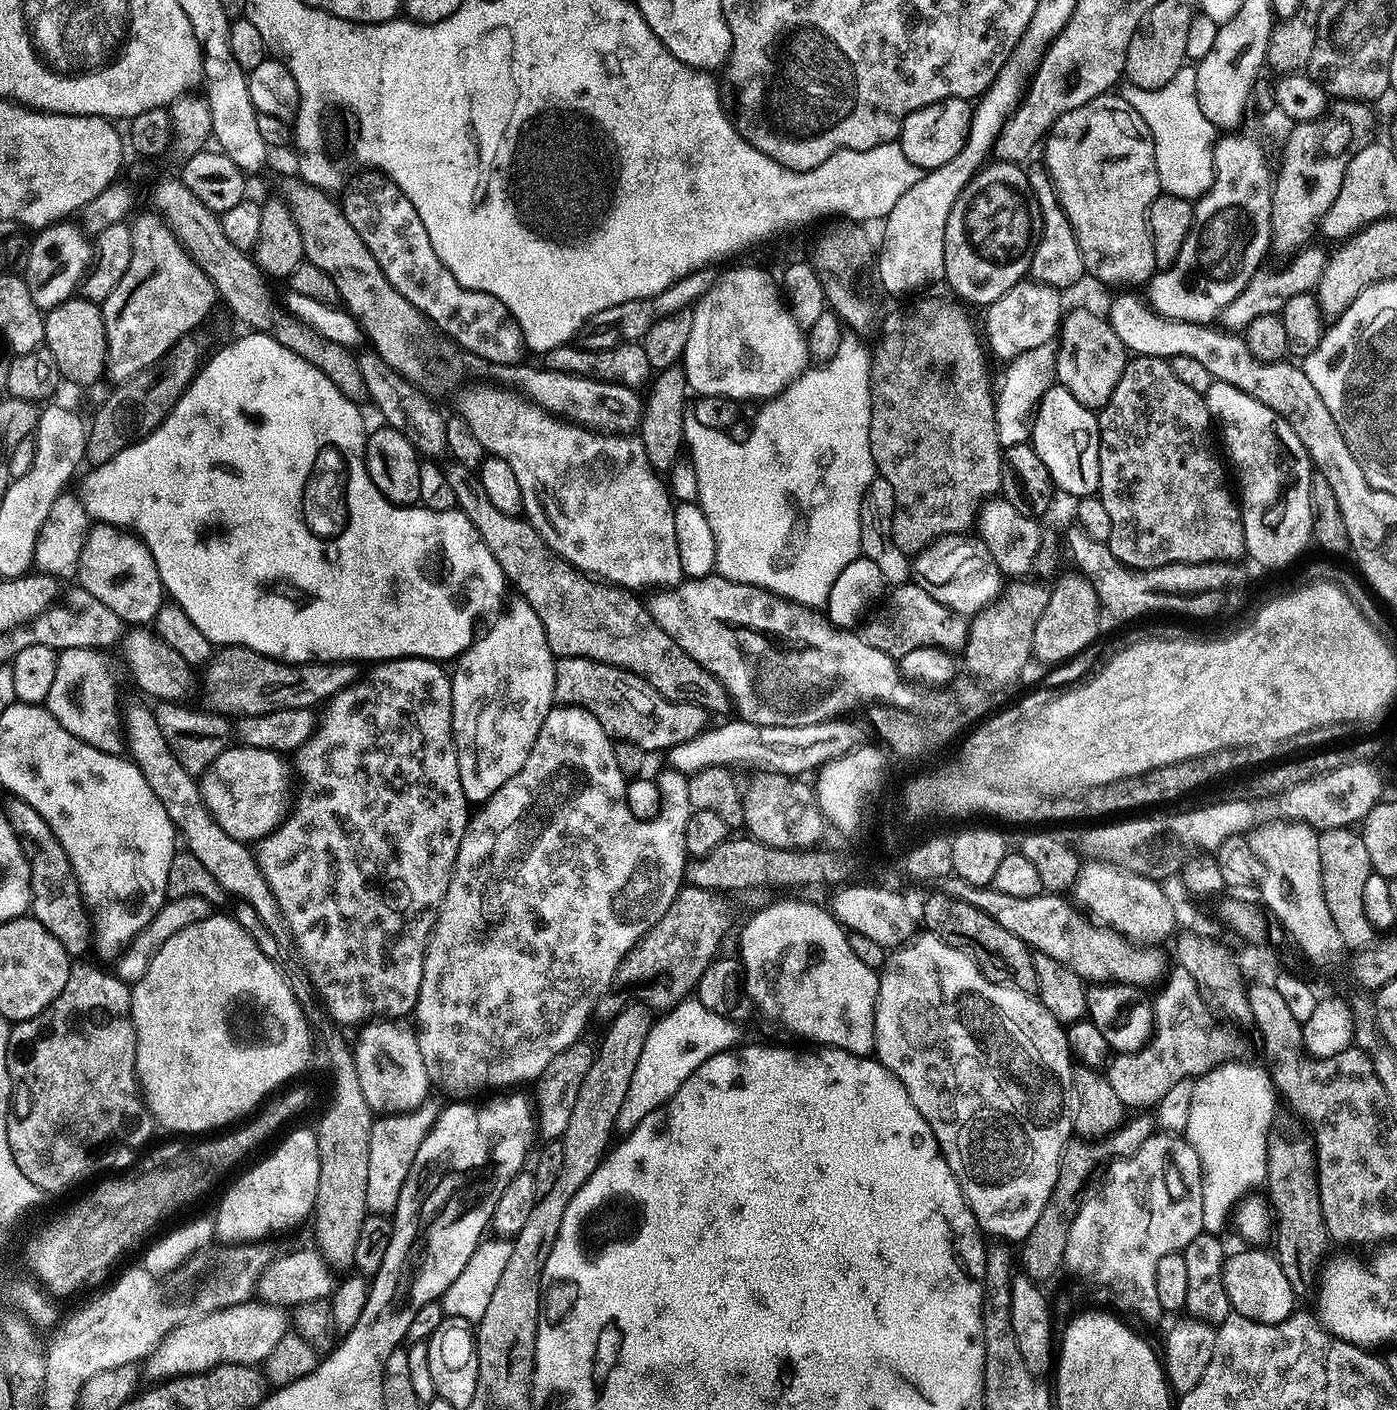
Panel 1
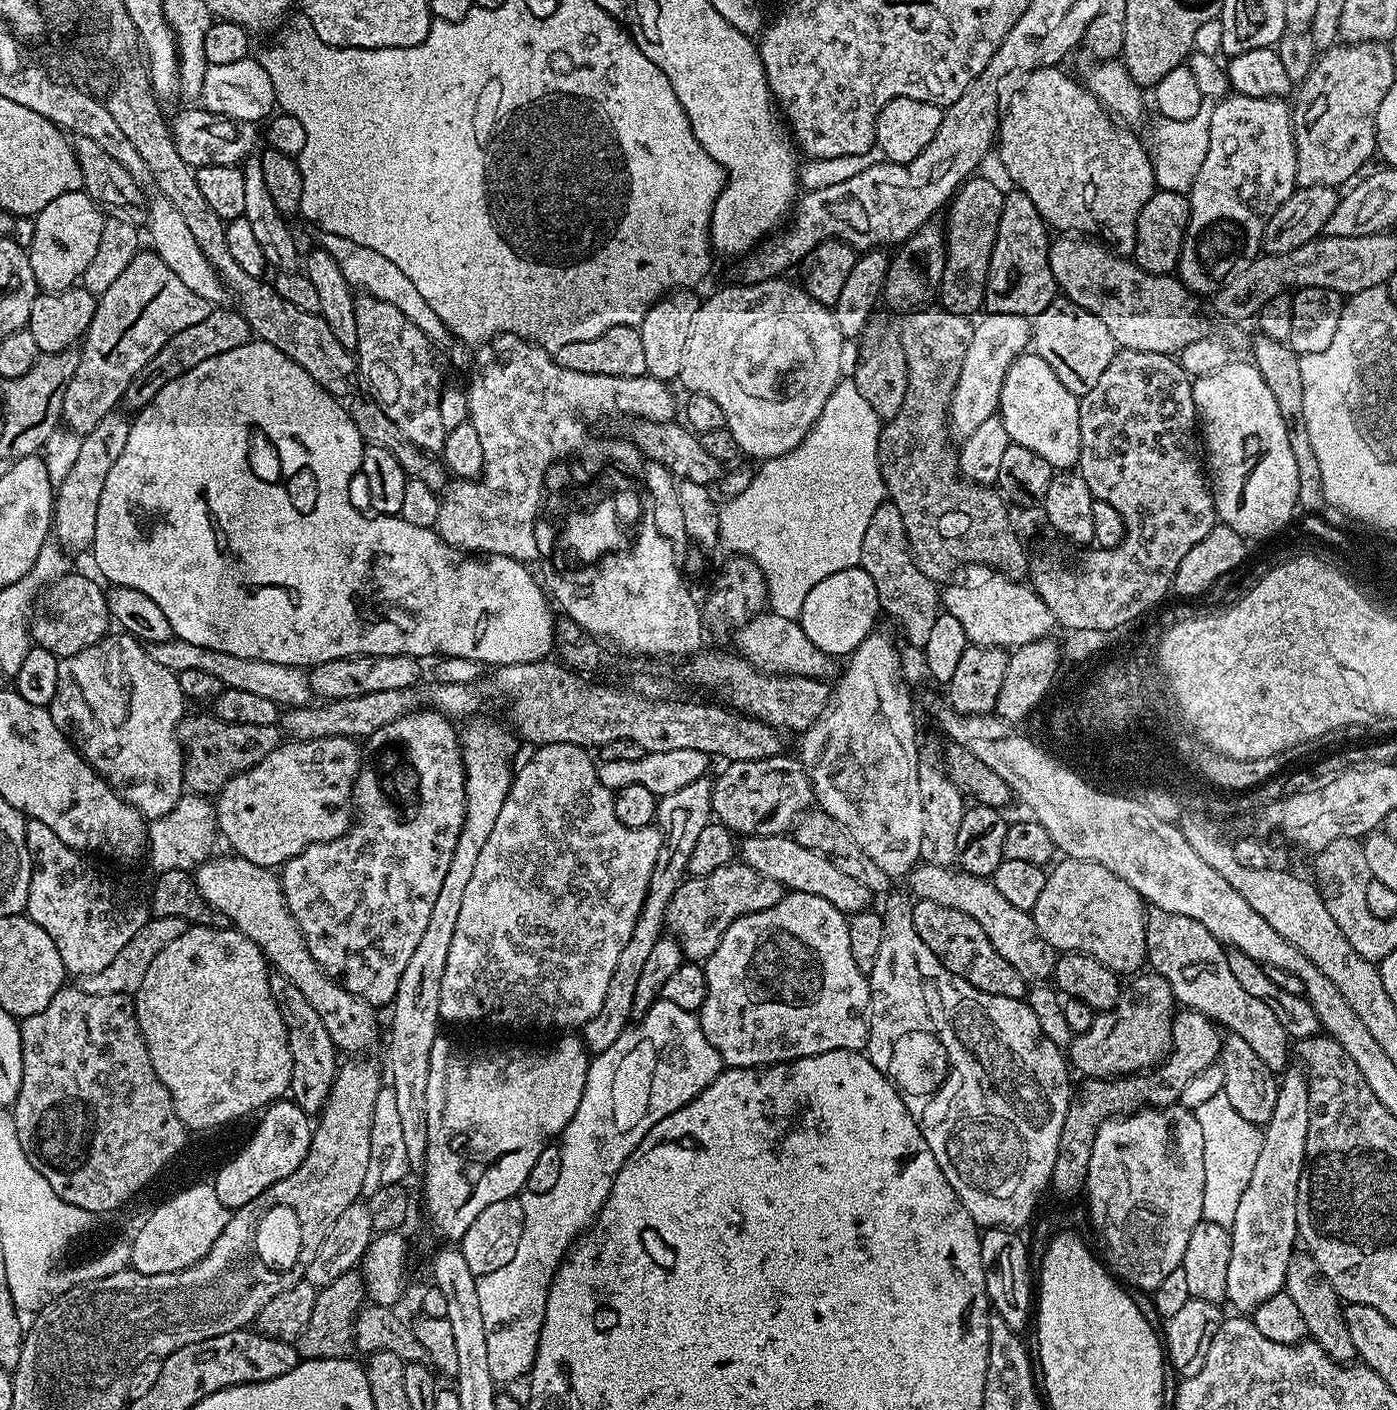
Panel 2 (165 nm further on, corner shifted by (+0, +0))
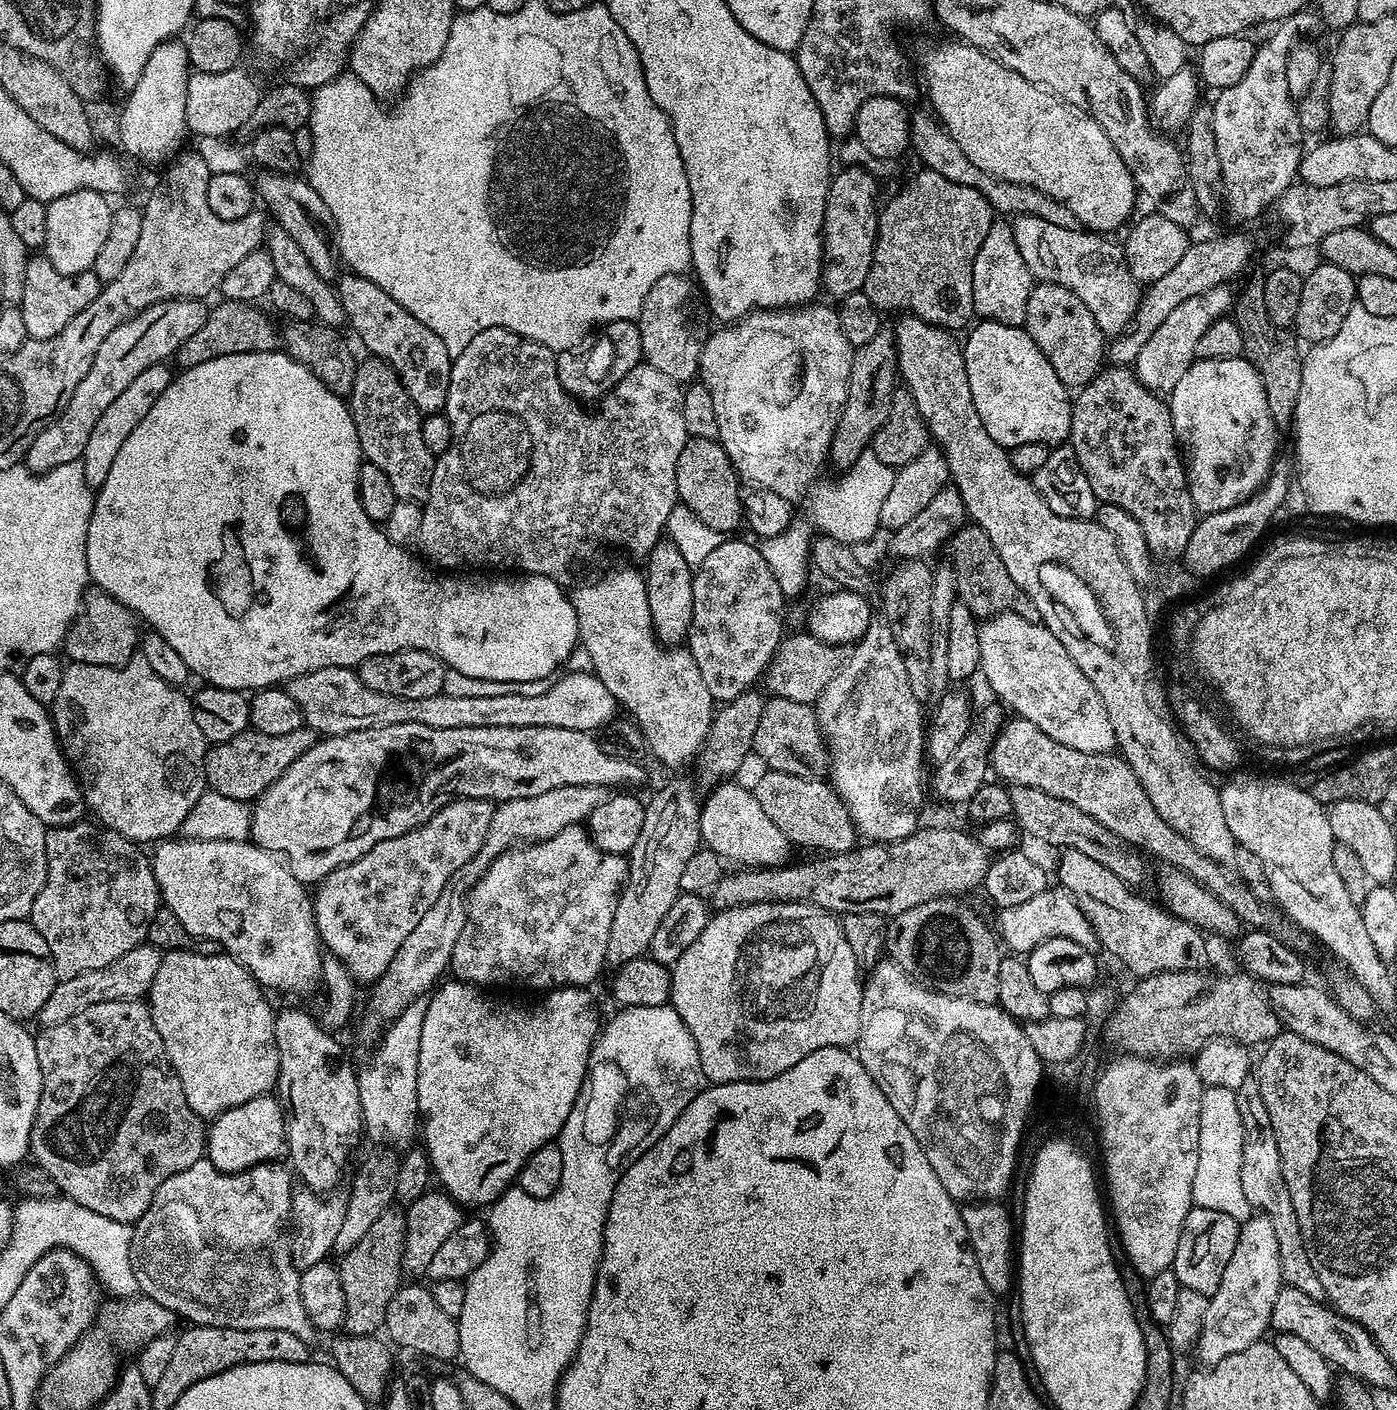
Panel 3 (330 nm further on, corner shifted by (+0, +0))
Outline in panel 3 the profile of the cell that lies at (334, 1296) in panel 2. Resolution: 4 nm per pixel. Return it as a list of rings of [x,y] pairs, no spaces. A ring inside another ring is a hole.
[[[389,1210],[375,1219],[358,1244],[338,1260],[340,1277],[342,1278],[342,1294],[346,1294],[346,1314],[344,1328],[350,1336],[374,1336],[384,1327],[386,1306],[390,1306],[390,1298],[402,1286],[402,1261],[404,1258],[404,1239],[406,1238],[406,1222],[404,1212]]]

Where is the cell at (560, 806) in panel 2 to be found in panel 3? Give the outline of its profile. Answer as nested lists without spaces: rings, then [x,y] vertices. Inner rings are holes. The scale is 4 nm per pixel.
[[[573,826],[564,828],[554,838],[539,842],[528,842],[523,846],[513,847],[503,852],[482,874],[482,878],[473,886],[468,894],[468,917],[466,926],[462,926],[462,934],[458,934],[458,942],[454,942],[450,972],[457,981],[467,982],[477,986],[497,984],[500,988],[516,988],[521,984],[524,988],[583,988],[591,985],[591,980],[606,968],[608,959],[608,943],[610,942],[610,922],[614,922],[614,910],[618,906],[620,891],[624,888],[624,881],[628,879],[628,862],[624,856],[615,856],[603,852],[589,837],[583,827]]]

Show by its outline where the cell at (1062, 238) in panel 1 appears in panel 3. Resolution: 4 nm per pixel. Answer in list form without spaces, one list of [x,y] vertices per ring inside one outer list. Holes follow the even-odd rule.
[[[993,219],[982,246],[978,246],[978,258],[974,258],[972,271],[972,310],[977,317],[1002,322],[1003,324],[1024,324],[1027,299],[1034,285],[1032,271],[1026,266],[1018,242],[1014,242],[1011,223]]]

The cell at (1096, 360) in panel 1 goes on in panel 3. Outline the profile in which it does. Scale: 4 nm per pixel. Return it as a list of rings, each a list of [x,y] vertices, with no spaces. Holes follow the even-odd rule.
[[[1041,281],[1033,285],[1027,299],[1024,329],[1069,389],[1079,390],[1092,383],[1105,363],[1106,337],[1098,322],[1082,300],[1061,284]]]

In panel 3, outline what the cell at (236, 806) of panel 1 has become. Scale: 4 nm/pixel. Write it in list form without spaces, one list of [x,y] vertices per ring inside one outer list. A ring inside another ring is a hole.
[[[402,722],[394,726],[378,726],[377,728],[367,728],[366,730],[358,730],[357,732],[347,732],[341,736],[326,736],[317,739],[314,746],[310,746],[310,750],[306,750],[306,754],[302,754],[302,758],[298,758],[292,765],[286,766],[286,770],[282,774],[282,778],[278,778],[261,794],[256,797],[251,805],[251,839],[260,848],[264,848],[267,852],[271,852],[283,858],[289,870],[294,874],[294,878],[298,878],[298,882],[305,886],[315,886],[329,876],[334,870],[338,870],[338,866],[354,862],[358,858],[362,858],[362,854],[366,854],[378,842],[386,842],[390,838],[398,838],[402,834],[406,834],[410,830],[414,830],[418,826],[422,826],[430,818],[434,818],[434,814],[438,814],[440,808],[446,807],[450,802],[455,800],[490,800],[499,802],[502,800],[513,800],[514,798],[534,798],[537,794],[546,794],[546,790],[558,790],[558,786],[598,786],[609,790],[620,790],[623,784],[640,784],[644,780],[643,763],[635,764],[634,762],[626,762],[626,758],[613,758],[612,755],[606,754],[606,750],[602,750],[599,739],[593,733],[583,732],[582,730],[566,730],[565,728],[555,728],[554,726],[526,726],[525,728],[515,728],[514,726],[474,726],[473,728],[435,728],[434,726],[422,726],[418,722]]]

